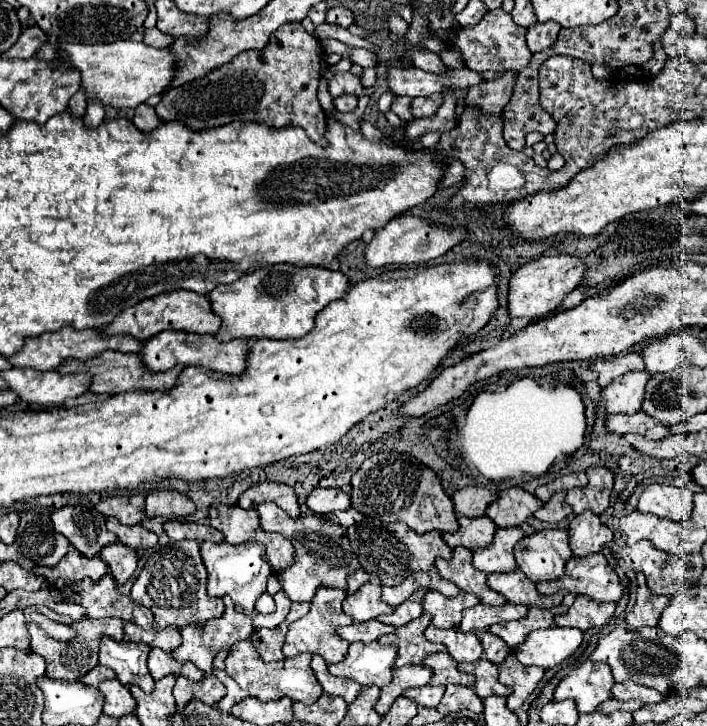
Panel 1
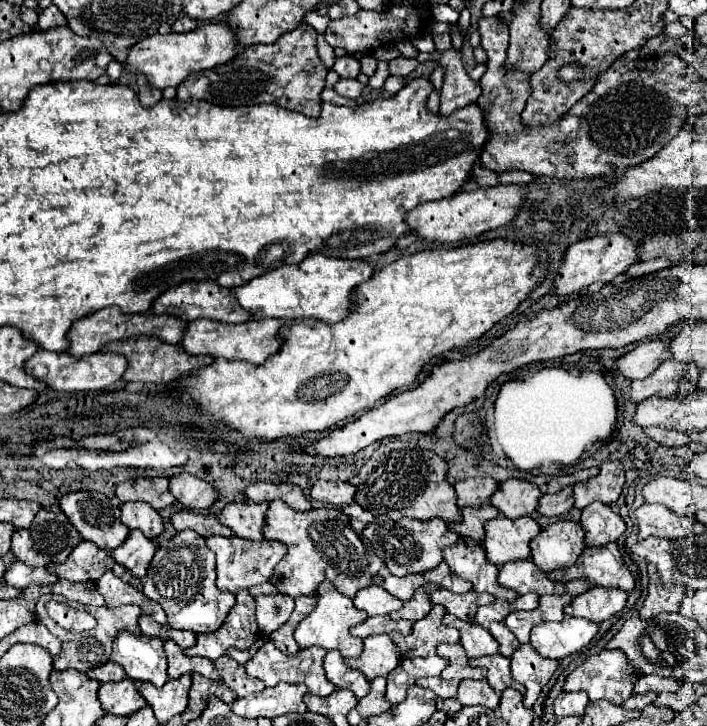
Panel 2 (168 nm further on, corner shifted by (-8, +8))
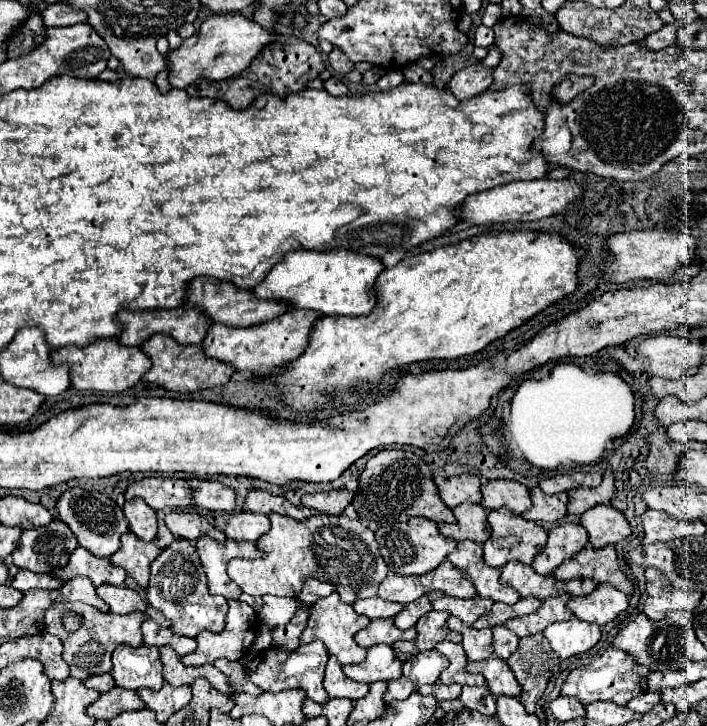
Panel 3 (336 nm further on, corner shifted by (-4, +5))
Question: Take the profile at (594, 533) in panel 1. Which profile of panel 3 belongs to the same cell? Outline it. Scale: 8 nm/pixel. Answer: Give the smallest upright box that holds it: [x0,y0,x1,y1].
[581,505,631,549]

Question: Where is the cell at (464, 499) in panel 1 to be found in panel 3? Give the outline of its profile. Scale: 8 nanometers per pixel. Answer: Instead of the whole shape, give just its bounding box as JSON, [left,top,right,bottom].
[439,475,481,509]

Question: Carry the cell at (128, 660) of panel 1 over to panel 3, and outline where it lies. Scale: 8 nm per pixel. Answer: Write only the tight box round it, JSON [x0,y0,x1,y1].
[111,645,163,691]

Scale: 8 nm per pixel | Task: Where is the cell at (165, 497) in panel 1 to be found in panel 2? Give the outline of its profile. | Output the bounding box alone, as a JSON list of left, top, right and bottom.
[171,472,219,510]

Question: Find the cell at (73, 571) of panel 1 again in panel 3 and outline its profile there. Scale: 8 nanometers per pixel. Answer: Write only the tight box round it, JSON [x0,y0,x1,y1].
[51,547,127,587]

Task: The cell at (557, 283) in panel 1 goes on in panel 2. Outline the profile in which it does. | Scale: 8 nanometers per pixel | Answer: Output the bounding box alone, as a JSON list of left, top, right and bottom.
[555,234,639,294]

